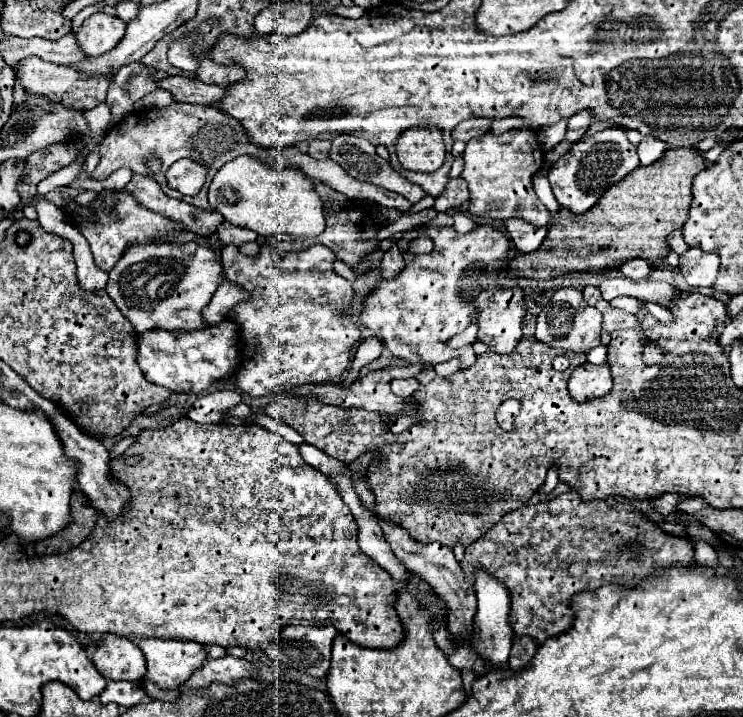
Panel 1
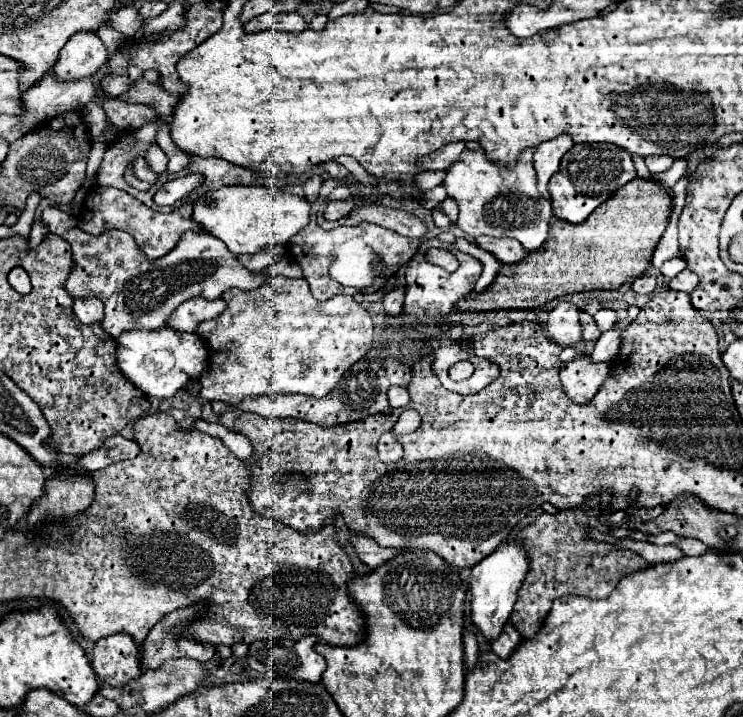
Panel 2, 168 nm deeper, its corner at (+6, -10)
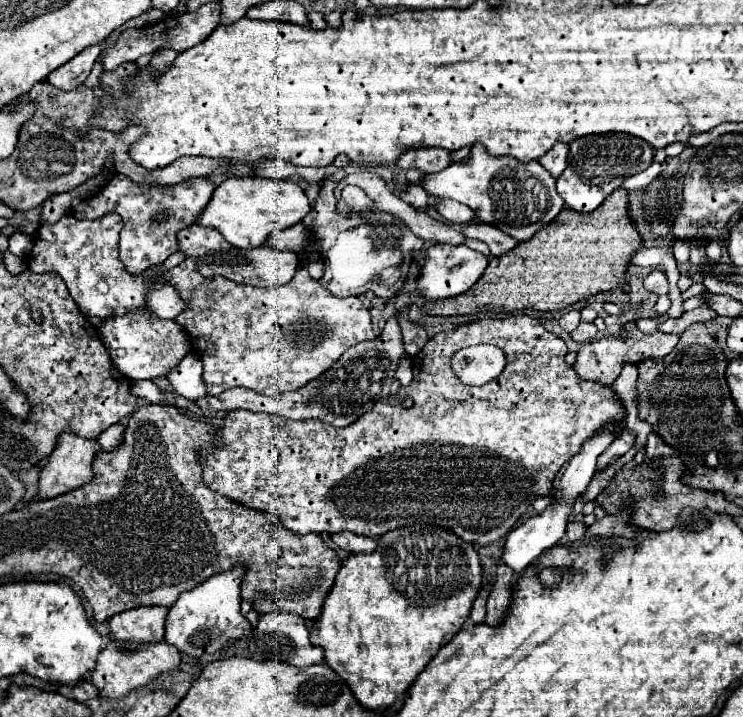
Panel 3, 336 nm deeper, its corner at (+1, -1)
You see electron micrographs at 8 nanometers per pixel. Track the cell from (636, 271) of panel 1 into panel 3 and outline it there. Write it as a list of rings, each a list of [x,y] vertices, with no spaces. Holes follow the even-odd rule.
[[[654,271],[644,279],[644,287],[656,295],[668,295],[668,281],[662,271]]]

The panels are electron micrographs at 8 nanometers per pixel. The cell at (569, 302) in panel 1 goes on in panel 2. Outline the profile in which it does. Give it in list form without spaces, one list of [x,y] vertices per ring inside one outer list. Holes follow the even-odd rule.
[[[559,300],[557,306],[549,312],[547,338],[559,346],[577,346],[583,342],[581,324],[579,324],[579,308],[573,302]]]

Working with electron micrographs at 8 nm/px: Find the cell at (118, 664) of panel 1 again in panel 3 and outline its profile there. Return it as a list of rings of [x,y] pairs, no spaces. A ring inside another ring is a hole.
[[[138,607],[126,613],[114,615],[108,623],[112,639],[132,645],[158,643],[164,639],[164,623],[170,607]]]

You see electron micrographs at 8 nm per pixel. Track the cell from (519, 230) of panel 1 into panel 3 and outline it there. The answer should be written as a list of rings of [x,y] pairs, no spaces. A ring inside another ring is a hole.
[[[474,221],[470,225],[466,225],[462,229],[462,233],[468,237],[468,239],[478,239],[478,241],[484,241],[492,255],[498,257],[502,253],[508,253],[510,249],[514,249],[518,245],[518,241],[514,241],[510,235],[502,233],[500,229],[496,229],[494,225],[486,225],[486,223],[480,223],[480,221]]]

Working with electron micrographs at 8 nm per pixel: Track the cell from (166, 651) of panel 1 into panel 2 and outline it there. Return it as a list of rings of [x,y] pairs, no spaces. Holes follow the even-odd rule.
[[[197,606],[175,610],[169,616],[165,616],[159,624],[153,626],[149,636],[143,640],[139,650],[139,662],[141,670],[155,670],[165,660],[171,658],[195,658],[199,662],[207,662],[213,658],[215,648],[209,644],[199,644],[195,640],[183,638],[177,634],[177,626],[193,620],[193,616],[199,612]]]

